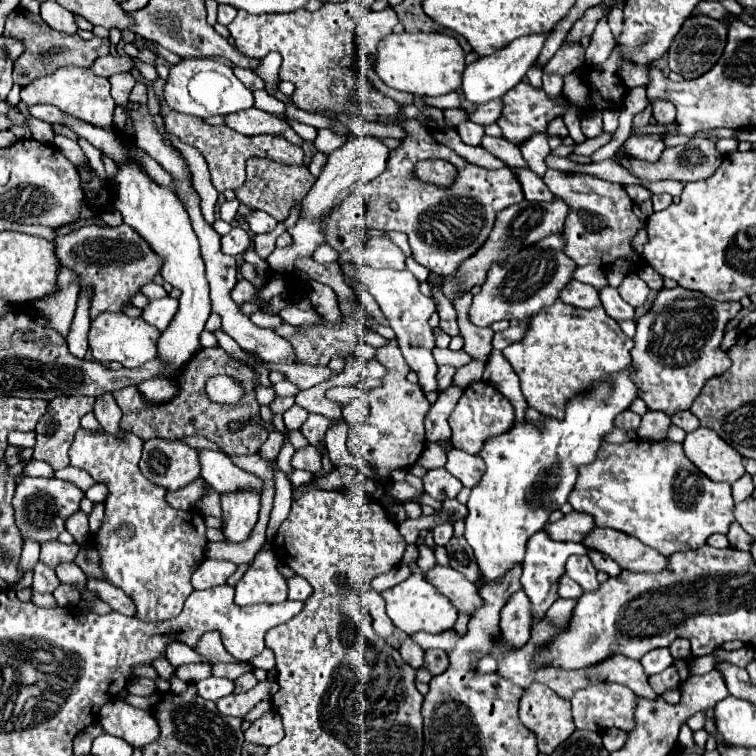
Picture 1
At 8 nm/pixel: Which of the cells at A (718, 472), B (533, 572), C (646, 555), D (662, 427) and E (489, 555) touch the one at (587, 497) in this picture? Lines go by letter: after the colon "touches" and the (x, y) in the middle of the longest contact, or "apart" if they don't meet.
A: touches (702, 471)
B: apart
C: touches (635, 537)
D: touches (652, 441)
E: touches (581, 466)

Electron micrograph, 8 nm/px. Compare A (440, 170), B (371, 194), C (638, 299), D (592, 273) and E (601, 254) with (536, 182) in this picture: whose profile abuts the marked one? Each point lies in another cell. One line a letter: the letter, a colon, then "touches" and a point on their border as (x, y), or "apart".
A: apart
B: touches (519, 183)
C: apart
D: apart
E: touches (548, 187)

